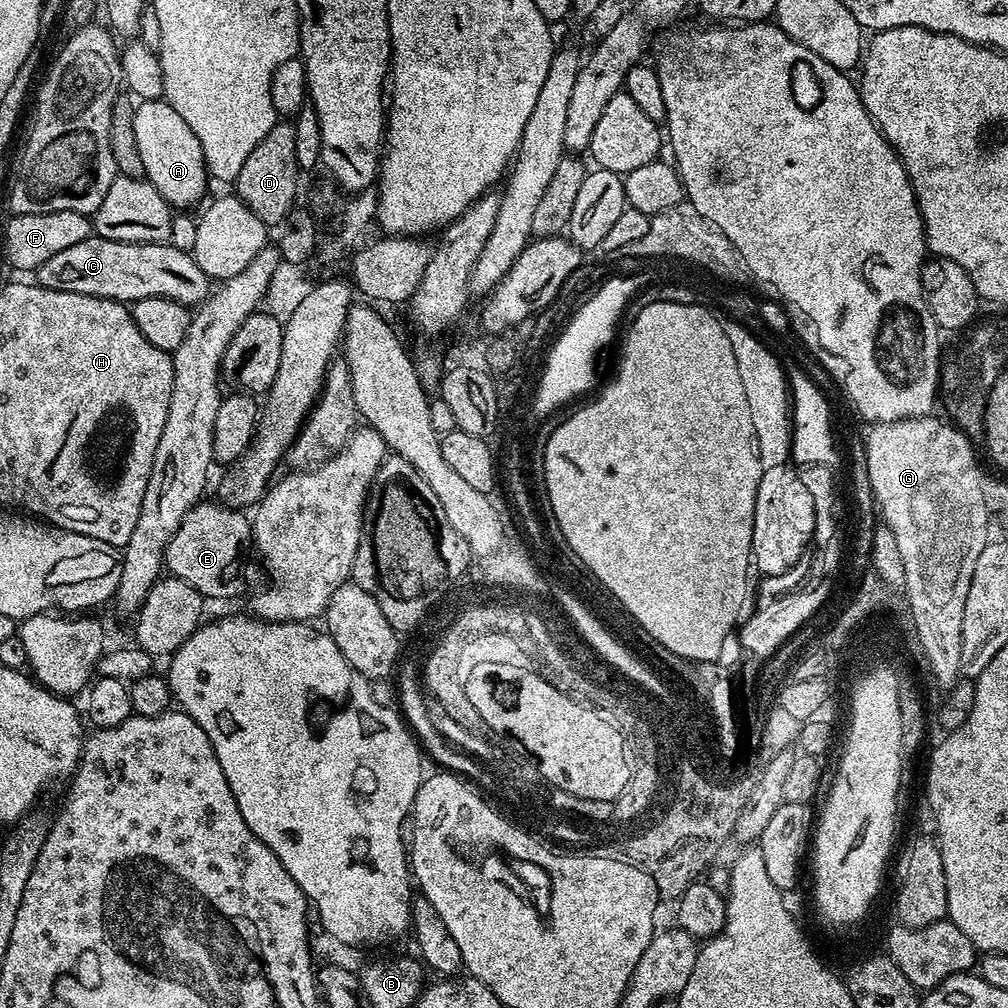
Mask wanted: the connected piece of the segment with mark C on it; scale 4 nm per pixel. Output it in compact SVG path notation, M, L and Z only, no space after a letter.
M98 235L87 236L82 242L69 246L59 254L42 262L42 266L34 269L35 283L42 288L69 292L70 294L86 294L87 296L102 296L107 300L119 300L121 302L135 302L151 296L162 296L177 300L179 304L199 306L210 295L210 278L198 266L198 262L192 257L191 252L183 252L176 249L171 242L158 244L131 244L130 242L114 242L110 238L102 238Z

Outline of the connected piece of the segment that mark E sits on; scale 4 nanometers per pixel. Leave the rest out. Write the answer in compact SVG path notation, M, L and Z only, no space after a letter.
M219 503L196 504L184 516L174 538L164 548L164 567L171 575L194 586L205 598L236 596L240 592L240 563L244 543L253 539L252 521L243 511Z

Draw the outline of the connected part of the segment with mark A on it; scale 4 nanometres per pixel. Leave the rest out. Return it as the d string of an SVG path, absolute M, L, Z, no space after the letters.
M140 100L136 104L134 139L138 141L138 150L142 153L144 176L168 205L184 210L187 209L184 207L203 198L204 191L210 185L210 177L202 146L198 138L194 138L194 130L186 126L186 118L182 118L182 114L178 114L178 110L174 110L167 100Z

